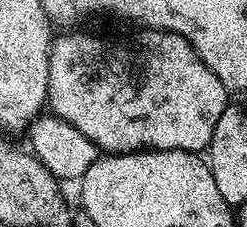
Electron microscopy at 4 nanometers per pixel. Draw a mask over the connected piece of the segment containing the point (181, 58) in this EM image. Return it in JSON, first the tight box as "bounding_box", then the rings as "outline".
{"bounding_box":[47,30,230,152],"outline":[[[169,30],[141,32],[137,42],[112,42],[93,34],[61,34],[49,43],[47,106],[52,117],[78,130],[101,152],[129,152],[142,142],[149,150],[201,152],[208,147],[215,124],[230,101],[230,91],[203,64],[188,41]]]}

